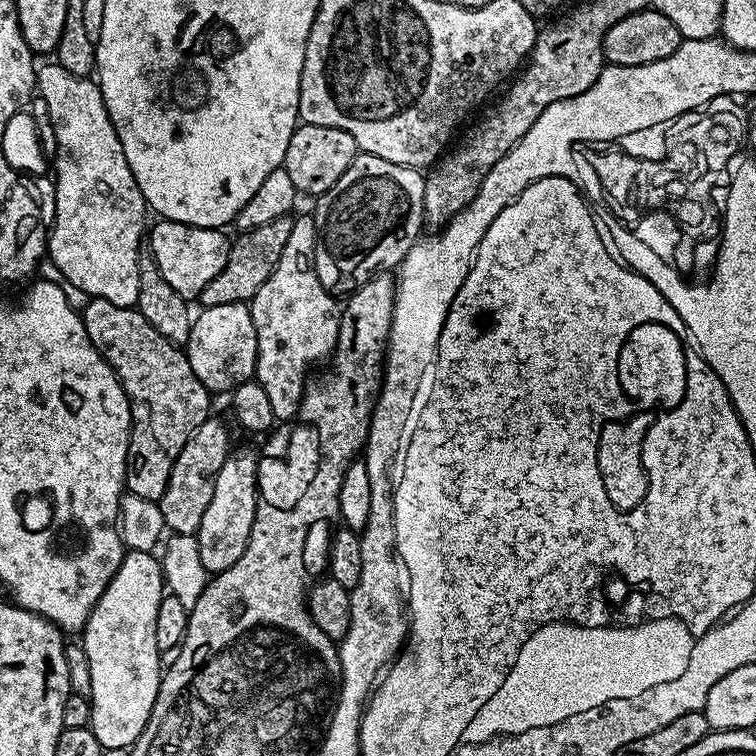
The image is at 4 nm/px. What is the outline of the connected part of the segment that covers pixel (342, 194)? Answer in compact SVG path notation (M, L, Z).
M360 152L354 162L315 201L316 209L316 273L318 282L327 292L333 294L351 294L361 288L374 276L399 269L406 254L421 239L420 227L425 227L424 218L424 182L426 176L421 169L407 168L394 162L386 162L386 158L378 158L369 152Z

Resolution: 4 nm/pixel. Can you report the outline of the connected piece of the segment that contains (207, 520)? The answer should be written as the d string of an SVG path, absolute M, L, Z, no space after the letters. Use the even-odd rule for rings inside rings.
M240 448L237 452L236 449L229 451L222 470L218 470L218 478L214 482L214 498L210 498L210 506L206 506L206 514L202 514L202 526L198 526L195 534L205 573L215 574L230 570L230 566L234 566L234 562L242 558L242 550L246 550L250 542L258 491L257 463L257 453L252 453L248 448Z

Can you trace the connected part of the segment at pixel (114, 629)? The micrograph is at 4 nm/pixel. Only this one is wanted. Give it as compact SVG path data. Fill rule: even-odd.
M125 551L122 562L118 566L118 570L114 574L114 578L110 578L110 582L106 586L106 590L102 594L102 598L98 598L98 602L94 606L94 610L90 614L90 618L86 622L82 633L82 643L84 653L90 662L90 682L92 683L92 723L90 725L94 738L98 738L101 749L108 748L127 748L131 749L137 738L142 734L142 730L146 726L146 722L150 718L150 710L154 710L154 702L158 698L158 690L160 689L160 678L162 675L162 654L158 650L158 646L154 642L154 626L158 622L158 606L162 602L162 598L166 595L166 583L164 579L164 565L159 559L155 560L152 552L133 552Z

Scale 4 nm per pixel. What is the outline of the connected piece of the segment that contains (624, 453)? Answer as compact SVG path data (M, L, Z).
M640 410L625 416L622 420L605 422L601 437L598 438L597 458L602 482L606 486L610 502L621 510L637 508L648 489L648 475L642 462L642 446L654 419L653 413L648 412L651 411Z

